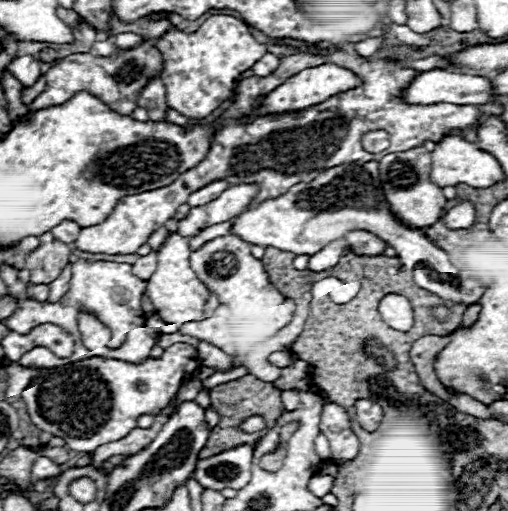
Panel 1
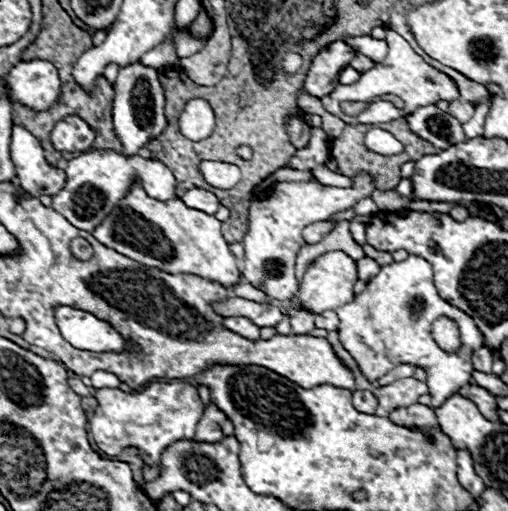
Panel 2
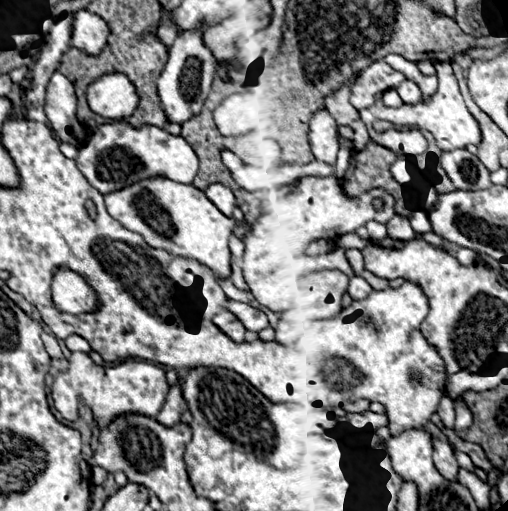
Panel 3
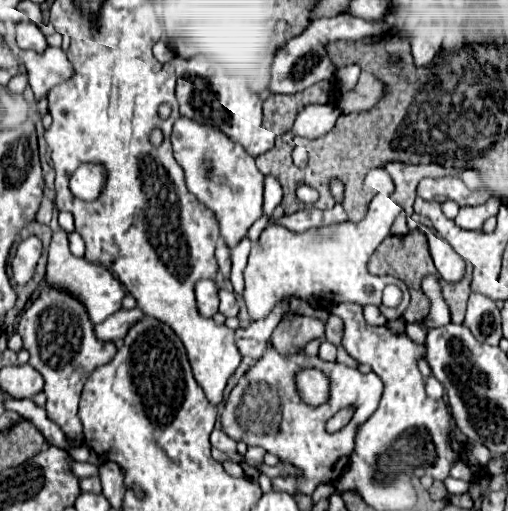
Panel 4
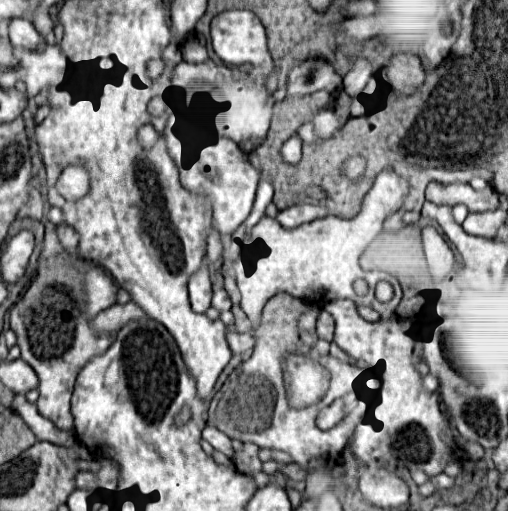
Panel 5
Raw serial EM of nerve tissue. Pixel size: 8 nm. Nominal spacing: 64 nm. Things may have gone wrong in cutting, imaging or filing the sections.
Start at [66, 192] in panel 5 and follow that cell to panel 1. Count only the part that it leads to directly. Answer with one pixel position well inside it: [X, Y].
[311, 86]

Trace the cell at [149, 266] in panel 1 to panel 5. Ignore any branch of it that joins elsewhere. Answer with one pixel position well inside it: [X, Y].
[238, 343]

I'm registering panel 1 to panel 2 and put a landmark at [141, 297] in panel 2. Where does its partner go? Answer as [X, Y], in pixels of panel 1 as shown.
[297, 149]

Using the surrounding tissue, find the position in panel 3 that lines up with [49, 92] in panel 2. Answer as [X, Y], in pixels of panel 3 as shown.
[99, 51]

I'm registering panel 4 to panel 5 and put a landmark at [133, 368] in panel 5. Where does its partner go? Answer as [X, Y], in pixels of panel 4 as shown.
[141, 372]

